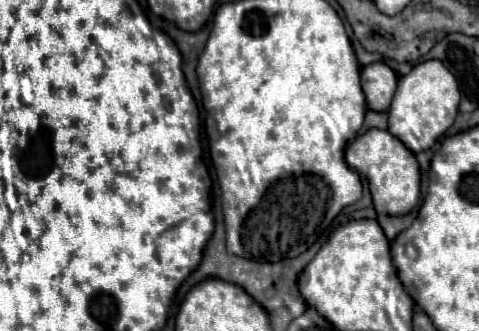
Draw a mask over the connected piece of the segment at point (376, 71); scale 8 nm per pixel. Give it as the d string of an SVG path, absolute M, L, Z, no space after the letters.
M386 63L366 65L362 67L362 89L368 109L386 113L396 91L396 73Z

